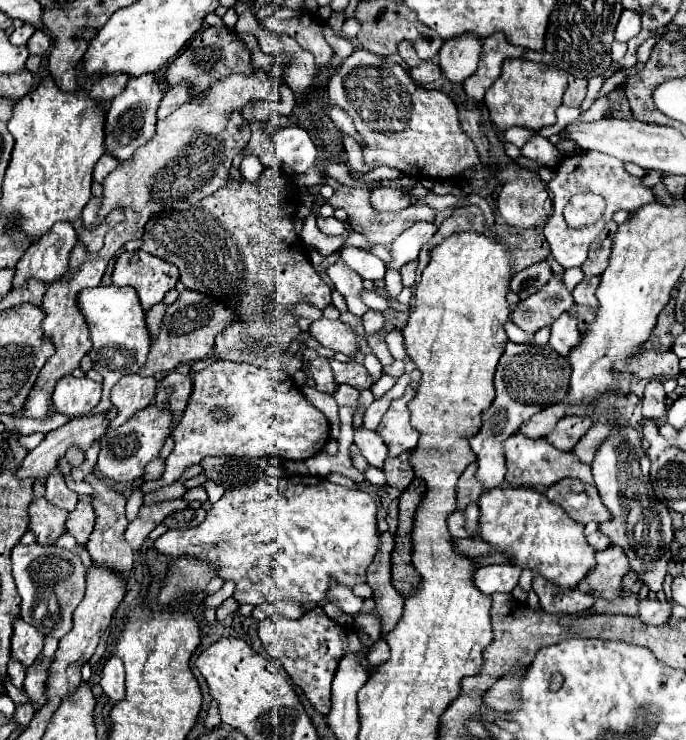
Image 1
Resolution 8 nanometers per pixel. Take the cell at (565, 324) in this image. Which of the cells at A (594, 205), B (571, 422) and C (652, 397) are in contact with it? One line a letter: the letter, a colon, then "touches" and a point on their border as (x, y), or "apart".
A: apart
B: apart
C: apart

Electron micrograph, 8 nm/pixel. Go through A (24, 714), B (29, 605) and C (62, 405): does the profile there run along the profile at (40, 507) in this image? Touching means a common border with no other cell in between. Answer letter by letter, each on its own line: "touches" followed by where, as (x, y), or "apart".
A: apart
B: touches (45, 544)
C: apart

